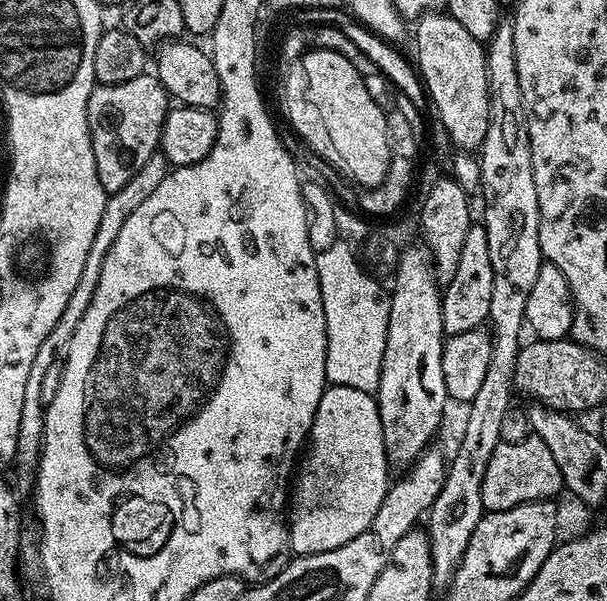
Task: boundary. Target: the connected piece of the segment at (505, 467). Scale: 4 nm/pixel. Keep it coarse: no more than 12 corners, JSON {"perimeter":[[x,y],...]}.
{"perimeter":[[535,435],[501,440],[482,479],[485,510],[555,498],[564,489]]}

